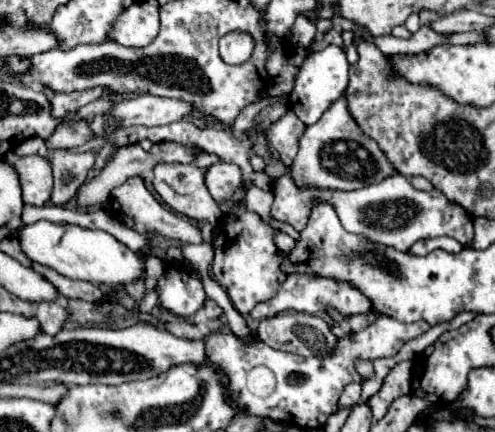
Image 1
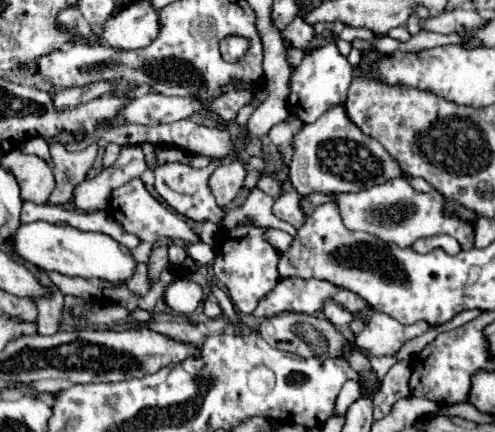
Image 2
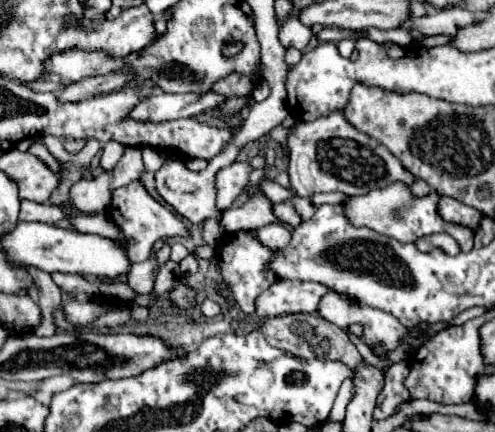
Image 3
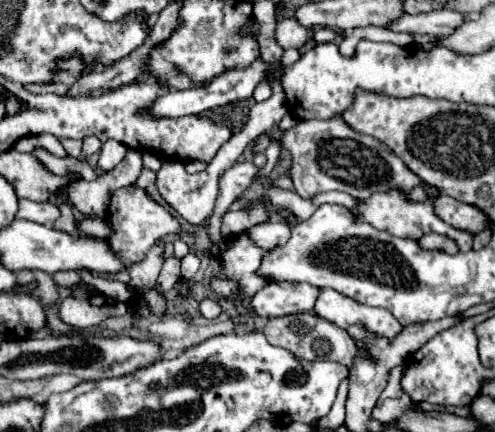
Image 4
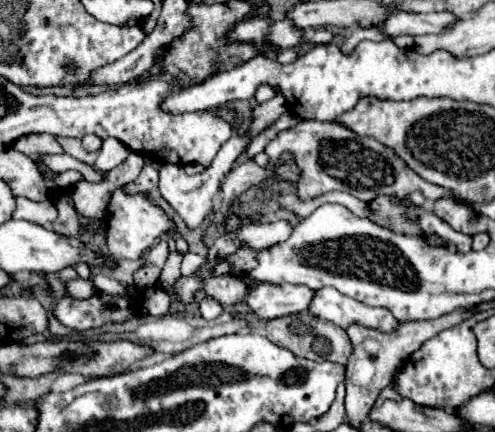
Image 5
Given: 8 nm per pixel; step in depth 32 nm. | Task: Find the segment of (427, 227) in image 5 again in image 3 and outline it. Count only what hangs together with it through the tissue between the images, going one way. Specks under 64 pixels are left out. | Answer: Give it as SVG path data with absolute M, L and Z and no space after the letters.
M394 182L384 188L376 188L366 194L360 194L360 196L346 196L346 200L342 202L342 208L344 208L346 220L354 228L368 228L368 230L374 230L386 238L396 238L402 244L416 242L418 238L430 236L436 232L446 232L452 238L456 238L462 252L472 250L474 232L468 226L462 226L456 222L446 222L438 212L438 202L440 202L440 194L436 190L432 190L426 196L414 196L408 184Z

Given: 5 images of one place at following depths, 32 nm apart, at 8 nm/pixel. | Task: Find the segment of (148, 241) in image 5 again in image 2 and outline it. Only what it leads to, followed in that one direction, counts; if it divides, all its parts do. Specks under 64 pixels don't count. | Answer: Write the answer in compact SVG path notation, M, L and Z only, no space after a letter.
M134 178L130 182L126 182L124 186L116 188L112 192L112 200L110 200L110 214L132 234L140 236L142 244L138 248L132 250L132 254L136 256L136 260L140 262L146 262L148 256L150 256L150 250L152 250L152 244L158 236L164 236L164 238L170 238L170 240L182 240L182 242L198 242L198 234L188 226L186 218L176 218L176 212L168 210L166 206L162 206L146 188L144 188L144 182L140 178Z

